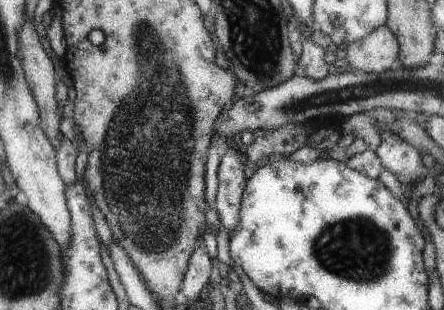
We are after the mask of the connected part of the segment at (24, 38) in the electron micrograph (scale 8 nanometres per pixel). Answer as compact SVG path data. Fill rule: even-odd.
M26 19L26 23L22 25L21 33L19 34L19 47L21 61L24 63L26 81L29 82L30 89L33 90L34 101L38 105L38 115L40 115L40 127L42 131L46 133L46 137L50 139L50 143L54 146L54 149L58 149L60 139L63 134L60 131L60 120L63 118L62 110L58 107L56 98L56 91L54 85L56 85L56 75L54 73L54 63L45 49L42 48L40 43L40 35L36 32L32 21Z

